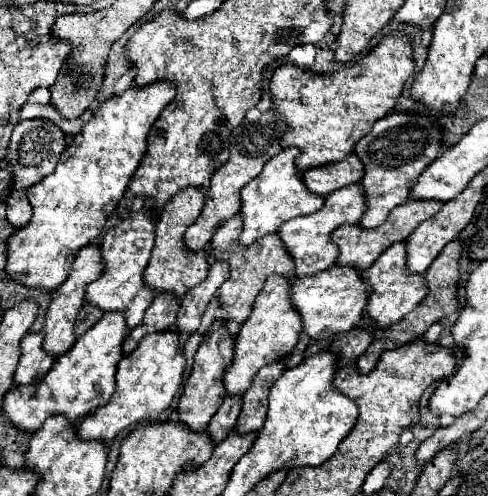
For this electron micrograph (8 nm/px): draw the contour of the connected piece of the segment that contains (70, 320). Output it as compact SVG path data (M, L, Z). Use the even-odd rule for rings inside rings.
M89 244L85 248L79 250L79 258L77 258L77 266L71 266L71 272L67 276L67 280L57 288L55 292L55 298L51 300L49 304L49 310L47 310L47 320L45 320L45 344L43 348L53 354L53 356L61 356L63 352L67 352L73 342L75 342L75 318L79 316L79 310L81 306L85 304L85 288L97 280L99 276L103 274L103 258L101 258L101 252L99 252L99 246L97 244Z

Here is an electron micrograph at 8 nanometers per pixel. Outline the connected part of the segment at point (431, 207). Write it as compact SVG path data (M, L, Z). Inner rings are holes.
M409 200L407 204L403 206L397 206L389 218L379 226L379 228L363 228L359 224L343 224L339 226L335 232L333 232L333 242L339 246L339 260L337 264L341 266L355 266L359 270L365 270L369 268L377 256L381 256L381 252L385 252L391 244L399 242L399 240L407 240L407 236L425 220L433 218L439 210L441 210L443 202L419 202L419 200Z

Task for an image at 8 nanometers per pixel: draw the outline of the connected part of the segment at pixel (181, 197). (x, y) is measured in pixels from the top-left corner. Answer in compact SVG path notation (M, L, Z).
M185 188L177 192L161 210L157 220L157 238L155 248L151 252L149 266L145 270L145 282L153 290L167 290L179 294L179 298L193 286L197 286L203 278L207 278L209 272L209 254L207 252L193 252L185 246L183 236L185 230L197 220L205 204L205 192L201 188Z

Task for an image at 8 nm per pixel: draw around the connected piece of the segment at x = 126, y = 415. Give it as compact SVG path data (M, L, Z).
M173 328L165 332L147 334L139 346L125 354L117 368L117 388L109 404L101 406L99 410L91 412L77 424L77 432L83 440L103 440L111 442L123 428L133 424L145 424L159 418L159 414L169 408L173 396L181 388L185 370L185 352L179 334Z

